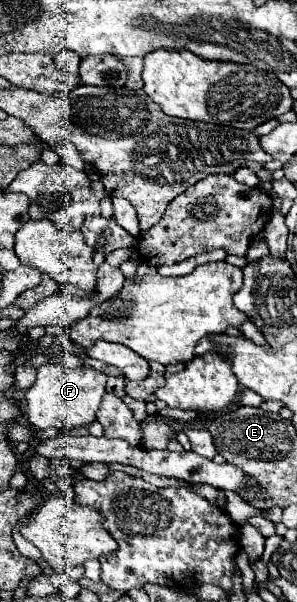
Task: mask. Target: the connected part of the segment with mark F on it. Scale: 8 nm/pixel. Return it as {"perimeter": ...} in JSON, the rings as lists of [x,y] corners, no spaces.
{"perimeter":[[[63,352],[59,357],[63,363],[47,363],[37,369],[37,379],[31,389],[25,391],[23,413],[31,427],[35,429],[75,429],[85,427],[95,421],[95,413],[105,395],[105,373],[91,367],[83,367],[82,359],[74,354]]]}

